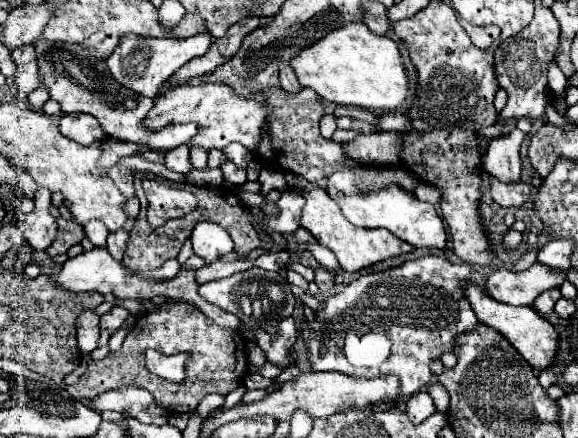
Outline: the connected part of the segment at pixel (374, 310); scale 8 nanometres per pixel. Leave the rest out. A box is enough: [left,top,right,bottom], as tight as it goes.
[300,255,478,397]

